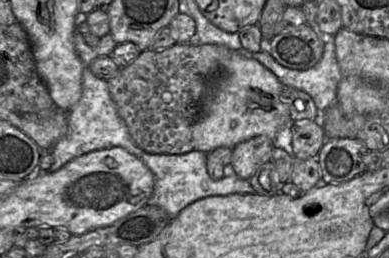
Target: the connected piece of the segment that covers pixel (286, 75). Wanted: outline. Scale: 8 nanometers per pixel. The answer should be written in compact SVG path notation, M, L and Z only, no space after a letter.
M325 36L322 58L314 67L307 70L294 70L282 66L265 48L257 53L252 53L245 48L233 51L238 51L240 54L248 58L253 58L259 61L269 69L283 85L296 88L310 95L319 111L325 111L330 105L337 103L337 87L343 78L343 75L336 57L334 36Z

